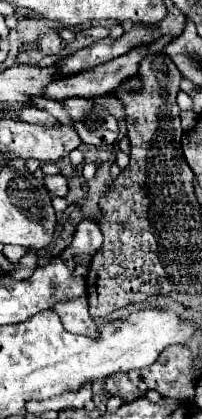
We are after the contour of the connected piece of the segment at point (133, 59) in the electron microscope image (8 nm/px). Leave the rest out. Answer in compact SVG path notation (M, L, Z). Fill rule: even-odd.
M132 49L126 55L120 55L104 65L98 65L92 71L80 71L76 75L60 77L52 81L44 95L48 99L66 99L66 97L94 97L94 95L104 95L114 91L122 79L136 75L138 63L144 57L144 49Z

